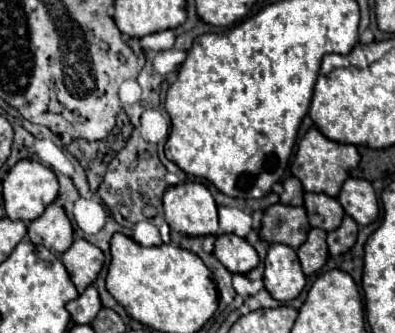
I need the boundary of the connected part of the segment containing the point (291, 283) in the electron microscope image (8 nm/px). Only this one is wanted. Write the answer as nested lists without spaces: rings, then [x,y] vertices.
[[[271,245],[265,257],[265,289],[277,301],[295,299],[305,287],[305,275],[301,271],[297,253],[287,245]]]

